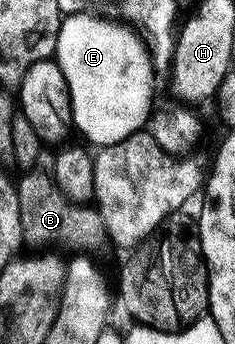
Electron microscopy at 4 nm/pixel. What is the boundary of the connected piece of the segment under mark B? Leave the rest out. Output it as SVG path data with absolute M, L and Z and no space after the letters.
M27 171L22 174L23 178L17 181L17 203L21 203L21 231L24 242L30 245L47 245L43 247L55 247L60 245L63 249L75 249L71 251L91 251L87 249L99 249L108 240L107 228L101 219L98 208L90 204L76 205L55 186L55 179L50 172Z

